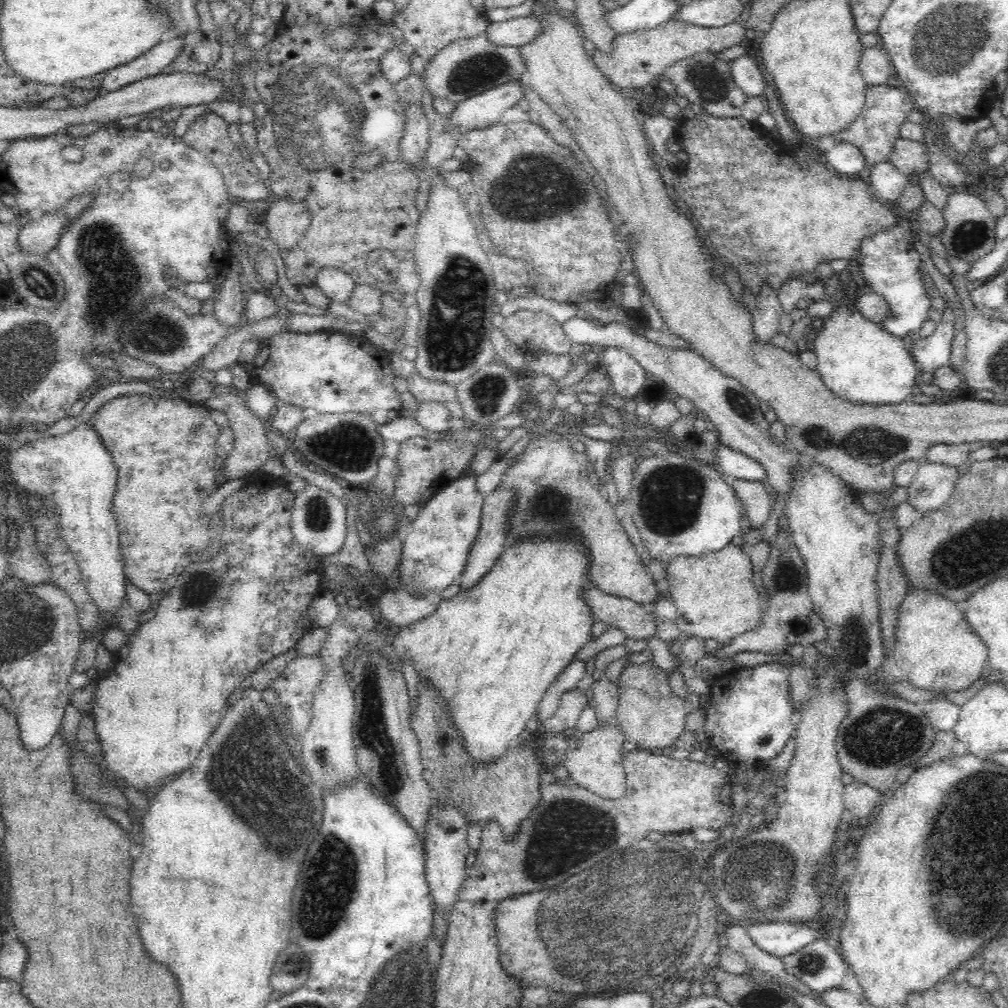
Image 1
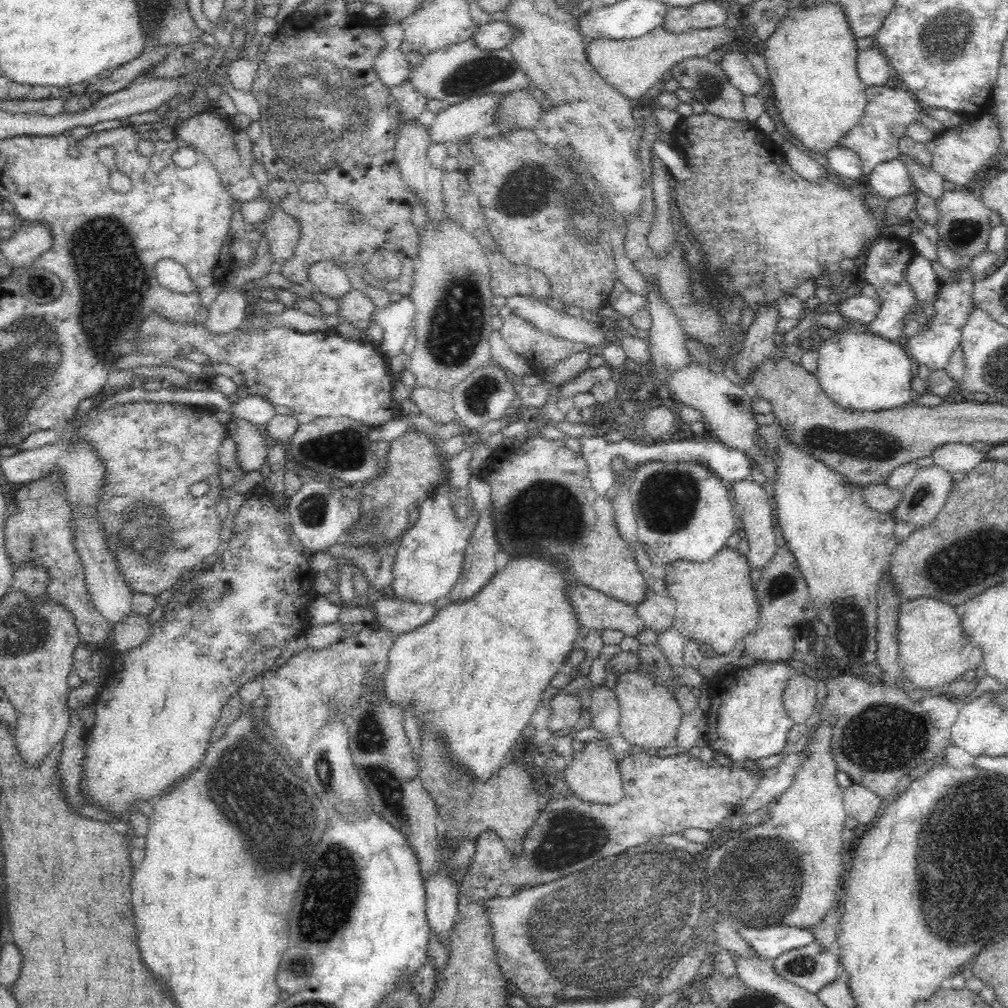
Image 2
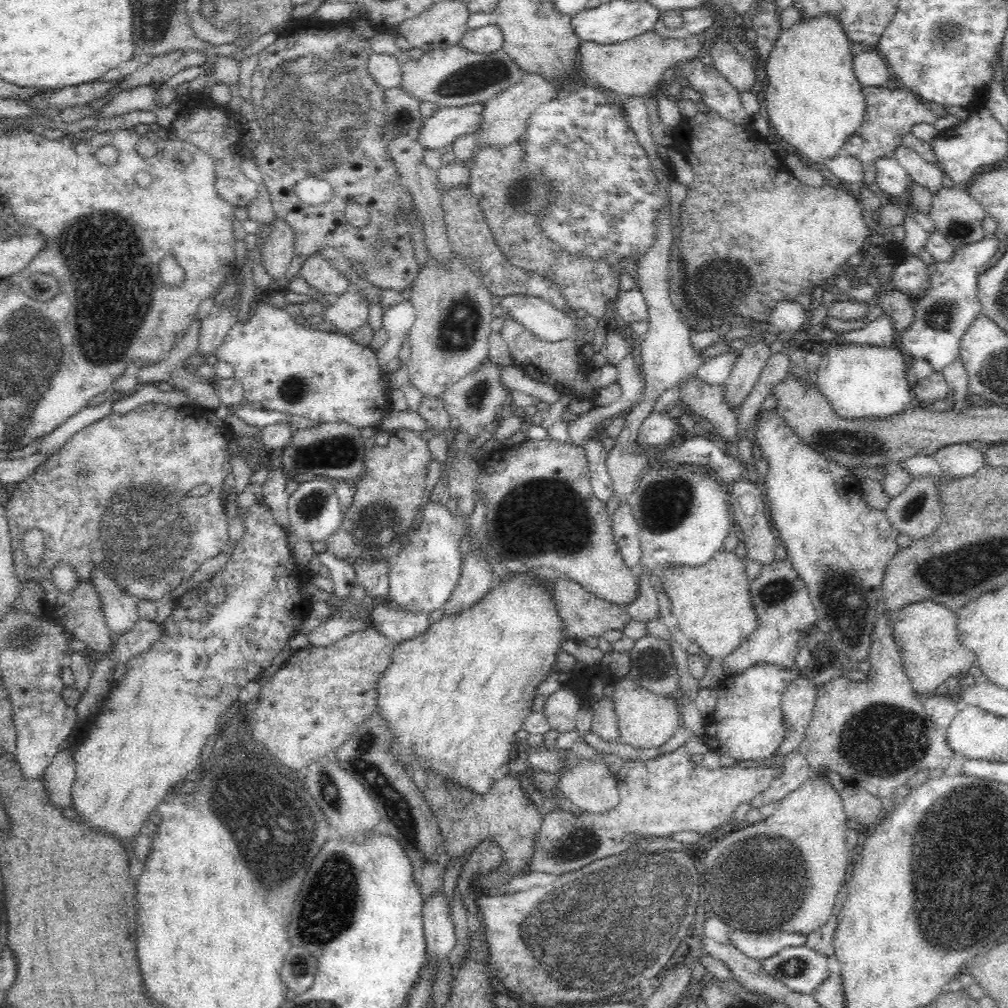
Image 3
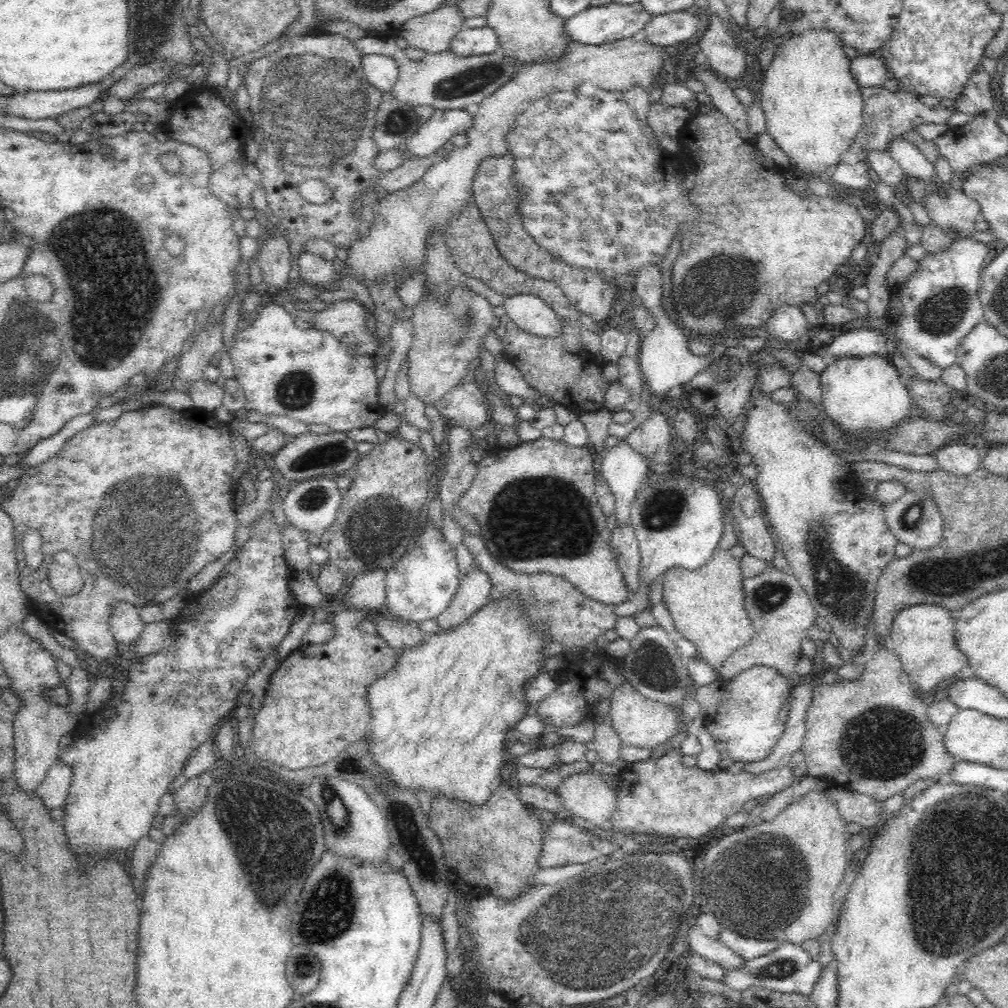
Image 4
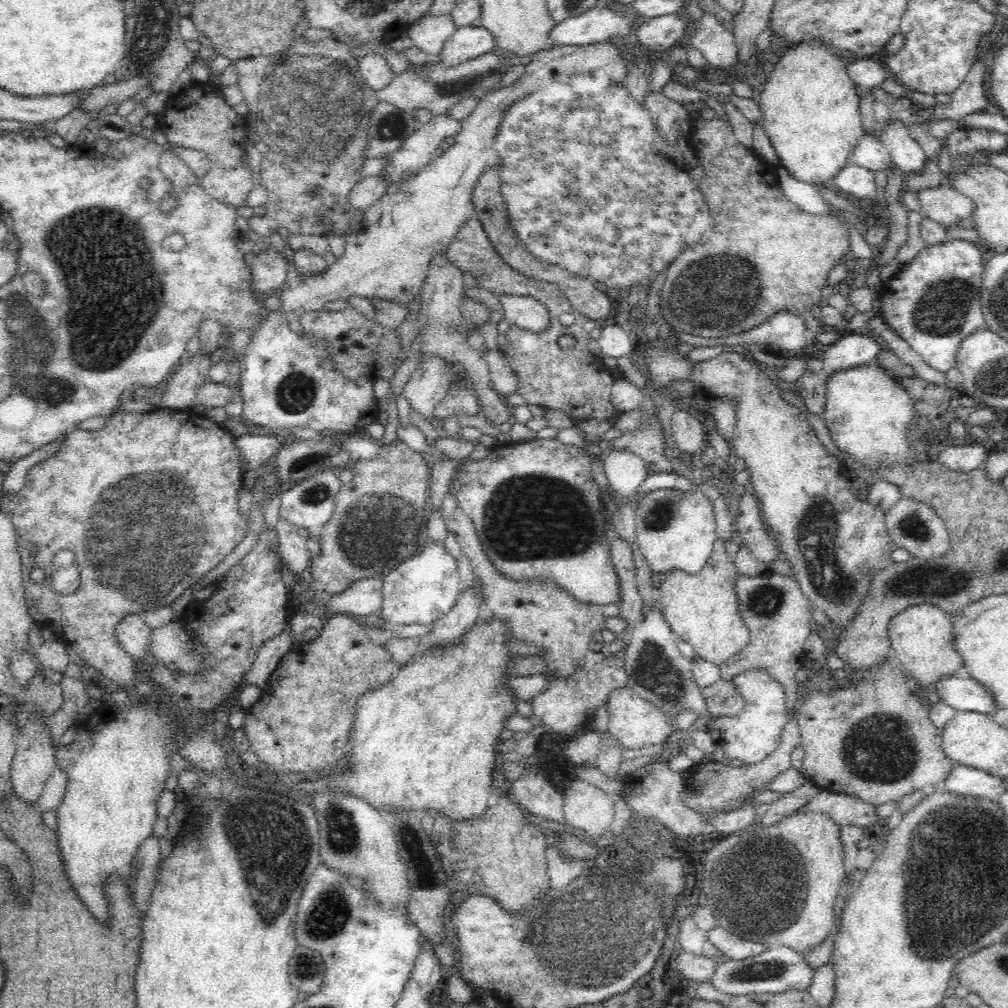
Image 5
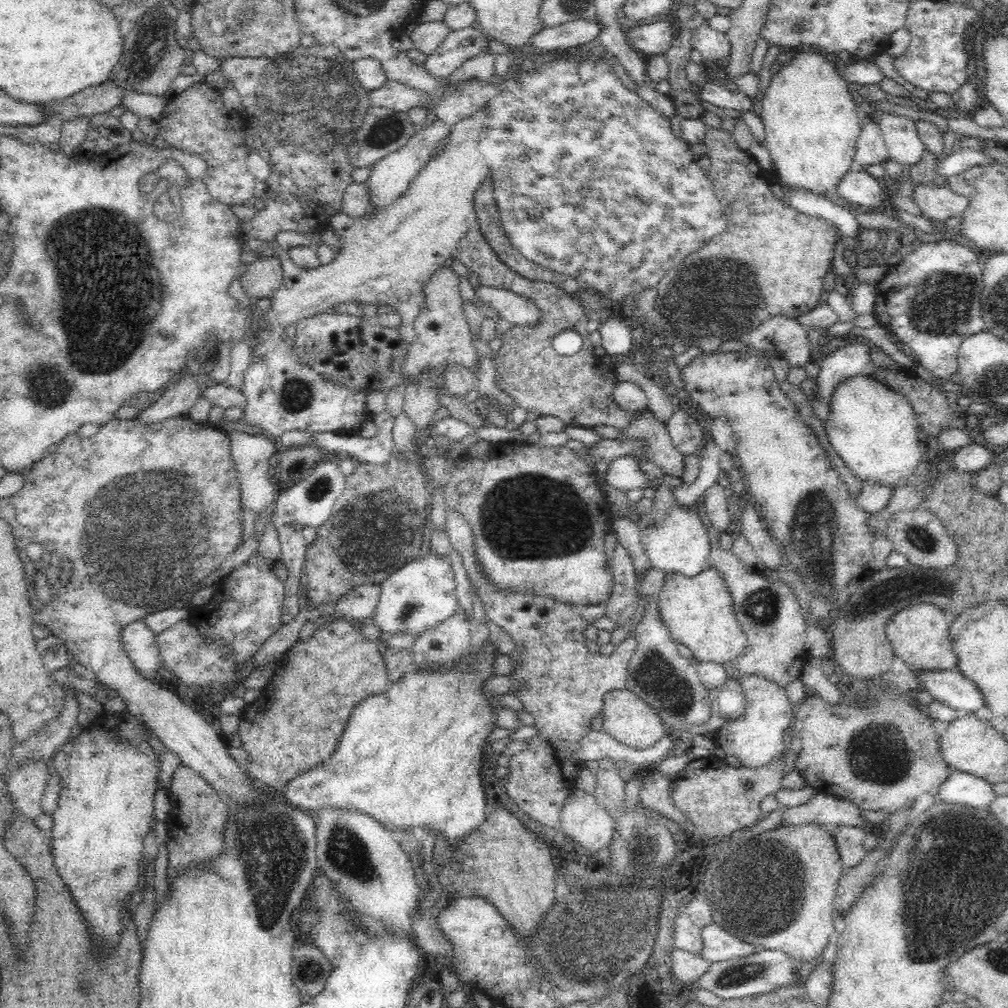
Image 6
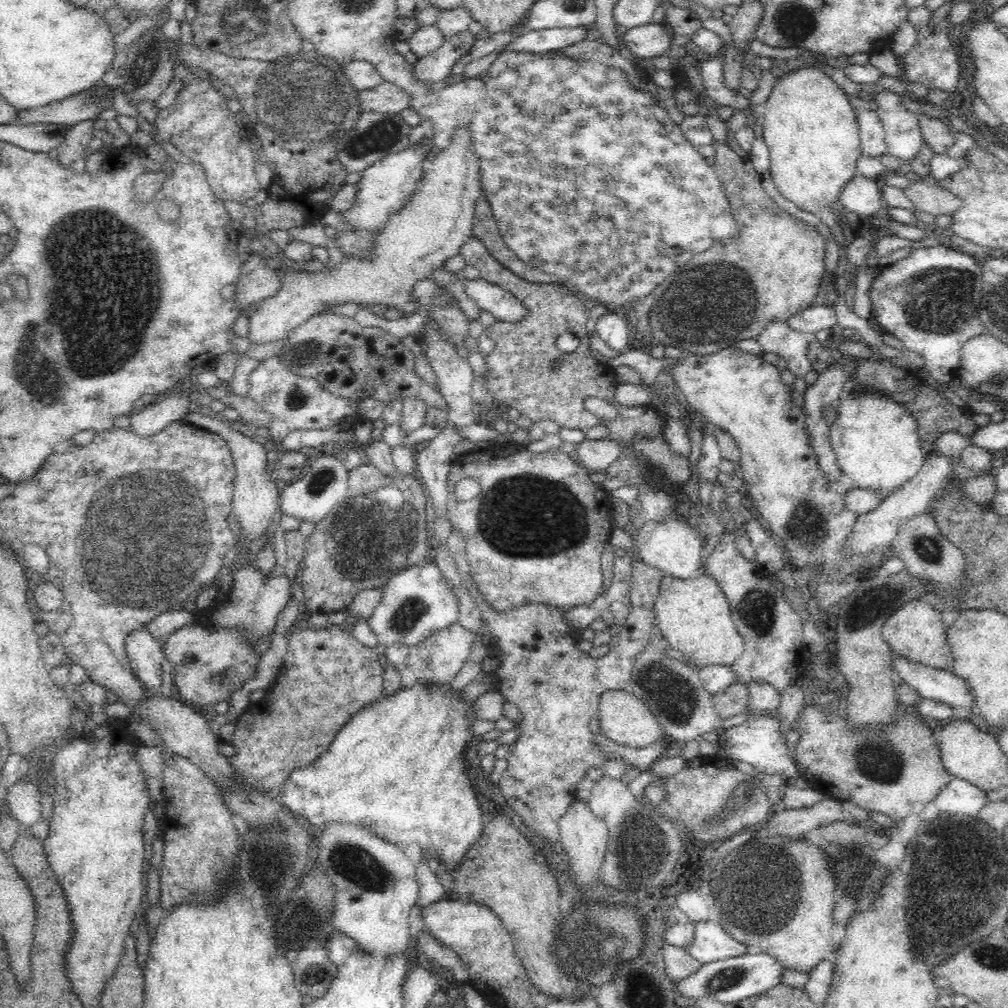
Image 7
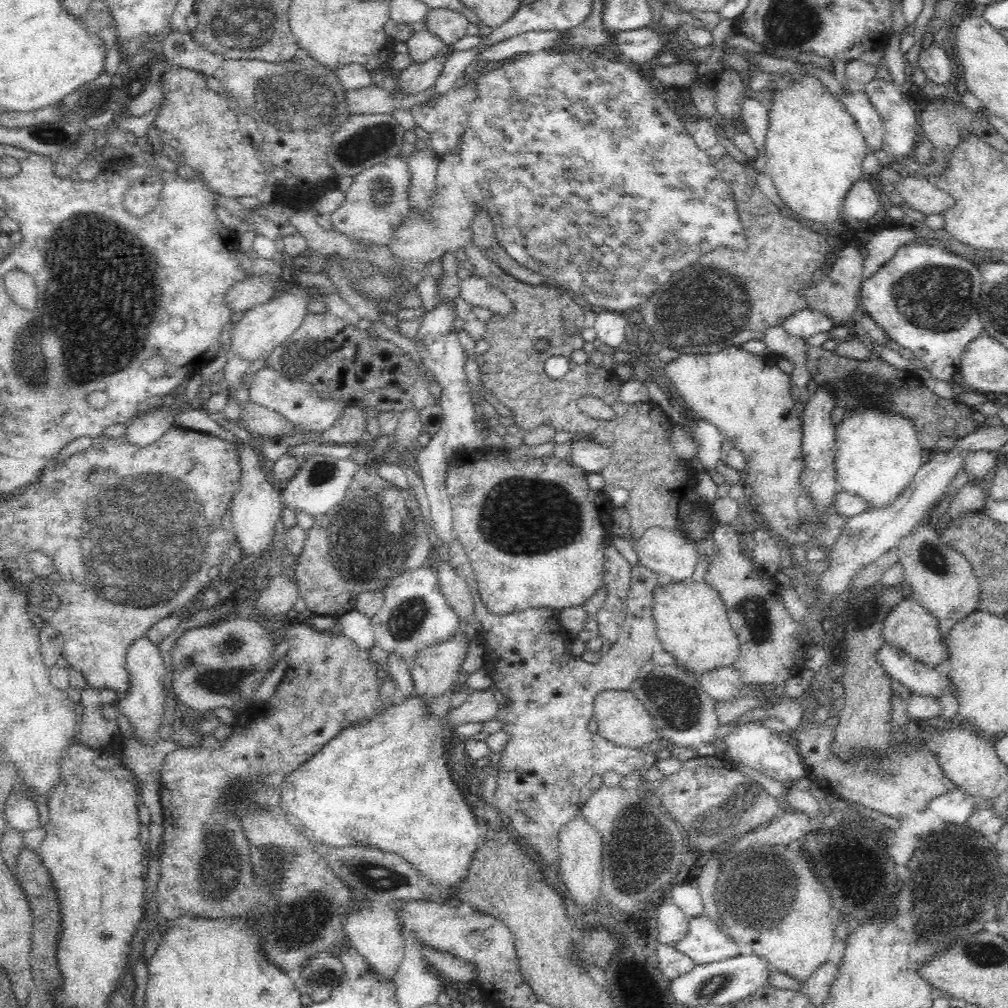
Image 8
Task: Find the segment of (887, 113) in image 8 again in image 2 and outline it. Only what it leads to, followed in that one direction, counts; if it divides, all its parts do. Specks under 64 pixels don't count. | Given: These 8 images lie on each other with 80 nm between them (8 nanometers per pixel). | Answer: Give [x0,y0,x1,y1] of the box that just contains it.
[897,152,945,201]

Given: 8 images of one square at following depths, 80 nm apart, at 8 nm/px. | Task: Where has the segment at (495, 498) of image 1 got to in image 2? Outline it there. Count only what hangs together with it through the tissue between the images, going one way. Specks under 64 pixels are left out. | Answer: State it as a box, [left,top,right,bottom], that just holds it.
[447,508,501,603]

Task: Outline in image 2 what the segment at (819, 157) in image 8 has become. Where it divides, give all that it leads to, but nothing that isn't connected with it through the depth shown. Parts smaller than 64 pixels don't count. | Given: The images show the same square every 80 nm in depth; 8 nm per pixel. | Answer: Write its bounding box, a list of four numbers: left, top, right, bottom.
[764,3,867,155]

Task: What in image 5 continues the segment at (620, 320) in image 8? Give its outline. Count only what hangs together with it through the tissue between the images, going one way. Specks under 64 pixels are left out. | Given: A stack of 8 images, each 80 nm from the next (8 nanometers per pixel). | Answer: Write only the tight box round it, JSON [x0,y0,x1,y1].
[596,324,637,363]

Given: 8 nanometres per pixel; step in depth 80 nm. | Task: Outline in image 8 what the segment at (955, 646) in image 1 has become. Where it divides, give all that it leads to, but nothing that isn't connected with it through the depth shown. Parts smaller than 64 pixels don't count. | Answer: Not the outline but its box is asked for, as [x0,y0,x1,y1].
[881,598,948,667]

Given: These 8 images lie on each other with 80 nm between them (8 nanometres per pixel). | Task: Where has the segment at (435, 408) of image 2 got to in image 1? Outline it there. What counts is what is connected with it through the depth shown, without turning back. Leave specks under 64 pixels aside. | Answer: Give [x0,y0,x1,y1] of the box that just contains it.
[408,370,464,419]

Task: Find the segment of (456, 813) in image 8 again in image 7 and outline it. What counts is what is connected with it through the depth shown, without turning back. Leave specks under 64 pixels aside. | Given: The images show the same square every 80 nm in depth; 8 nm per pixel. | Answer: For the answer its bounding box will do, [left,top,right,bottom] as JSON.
[281,683,485,870]

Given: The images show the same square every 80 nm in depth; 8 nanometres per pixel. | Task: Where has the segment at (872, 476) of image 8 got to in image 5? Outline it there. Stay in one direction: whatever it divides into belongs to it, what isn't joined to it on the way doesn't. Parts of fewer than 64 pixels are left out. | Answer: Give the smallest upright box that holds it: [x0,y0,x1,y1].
[820,364,918,474]

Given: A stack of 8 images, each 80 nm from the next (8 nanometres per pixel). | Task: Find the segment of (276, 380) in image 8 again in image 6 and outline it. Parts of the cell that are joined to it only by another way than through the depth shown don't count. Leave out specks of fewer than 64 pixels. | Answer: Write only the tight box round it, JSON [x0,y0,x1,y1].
[241,329,373,440]

